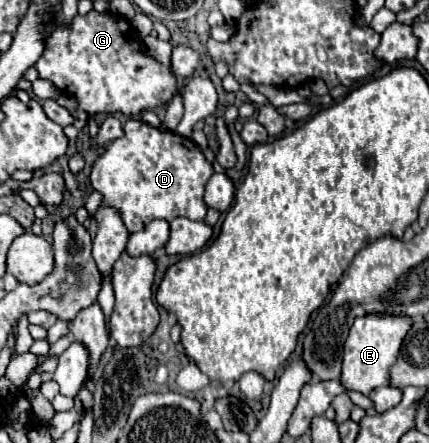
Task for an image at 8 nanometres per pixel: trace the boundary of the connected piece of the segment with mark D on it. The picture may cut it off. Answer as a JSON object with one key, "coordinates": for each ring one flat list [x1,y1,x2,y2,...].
{"coordinates":[[127,120,123,126,125,134,107,144,103,154,95,160,91,168,91,186,101,194,101,206,115,208,129,232,143,230,151,220,173,220,185,216,189,220,203,220,207,206,203,202,205,184,213,174,213,164,203,156,199,146,191,138,183,138,171,130,153,128,141,120]]}

